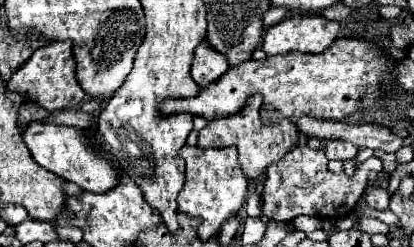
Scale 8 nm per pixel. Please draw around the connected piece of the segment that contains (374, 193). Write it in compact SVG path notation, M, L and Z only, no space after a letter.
M374 187L374 189L370 189L368 195L366 195L366 203L368 203L370 209L376 209L376 211L388 209L388 205L390 205L388 187Z

